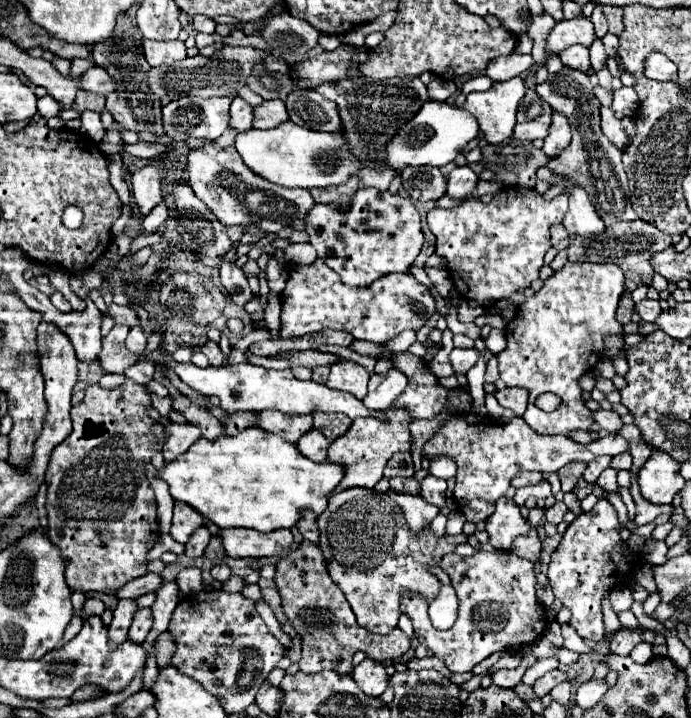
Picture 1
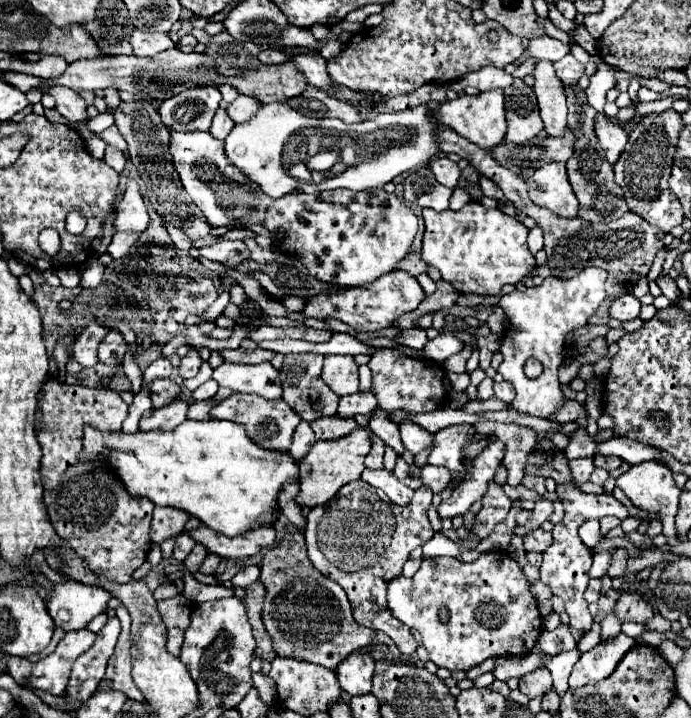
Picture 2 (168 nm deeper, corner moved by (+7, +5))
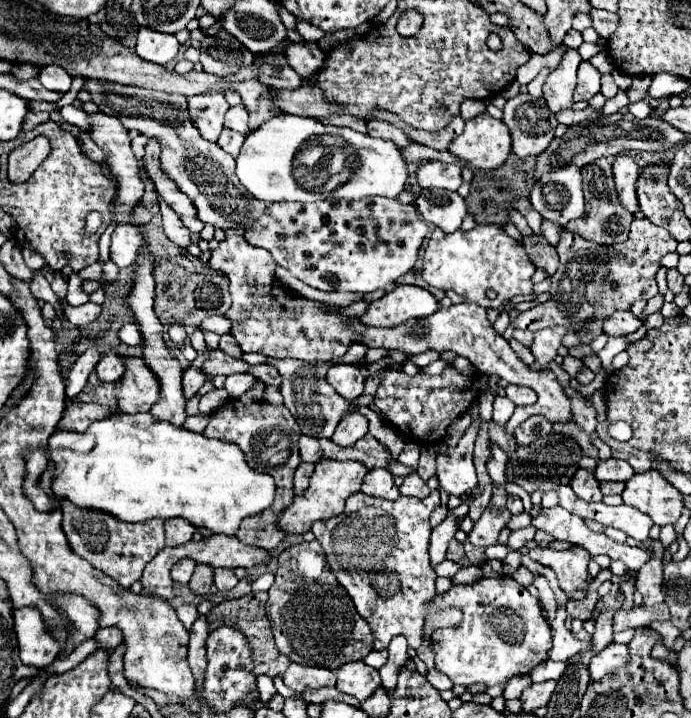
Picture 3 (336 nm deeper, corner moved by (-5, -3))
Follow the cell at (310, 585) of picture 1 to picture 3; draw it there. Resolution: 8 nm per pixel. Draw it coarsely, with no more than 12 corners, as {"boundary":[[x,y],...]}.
{"boundary":[[318,541],[278,555],[266,613],[308,667],[364,659],[374,633]]}

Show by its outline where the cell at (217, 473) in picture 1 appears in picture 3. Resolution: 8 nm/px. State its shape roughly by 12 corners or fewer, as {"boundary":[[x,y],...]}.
{"boundary":[[114,413],[26,455],[26,491],[236,535],[276,485],[234,443]]}

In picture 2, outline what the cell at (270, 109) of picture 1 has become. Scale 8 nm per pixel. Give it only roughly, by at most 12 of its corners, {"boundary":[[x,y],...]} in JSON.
{"boundary":[[238,95],[226,105],[234,123],[248,121],[260,109],[254,97]]}

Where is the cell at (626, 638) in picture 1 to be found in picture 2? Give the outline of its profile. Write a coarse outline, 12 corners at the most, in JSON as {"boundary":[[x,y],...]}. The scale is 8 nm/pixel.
{"boundary":[[624,591],[614,609],[620,621],[646,623],[654,609],[644,593]]}

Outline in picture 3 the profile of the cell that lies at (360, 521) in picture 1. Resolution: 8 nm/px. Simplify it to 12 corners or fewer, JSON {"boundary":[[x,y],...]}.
{"boundary":[[438,489],[312,525],[374,649],[422,639]]}

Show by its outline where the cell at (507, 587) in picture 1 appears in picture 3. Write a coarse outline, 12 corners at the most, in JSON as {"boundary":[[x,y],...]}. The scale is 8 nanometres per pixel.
{"boundary":[[510,575],[452,585],[426,617],[434,667],[488,687],[548,659],[540,601]]}

